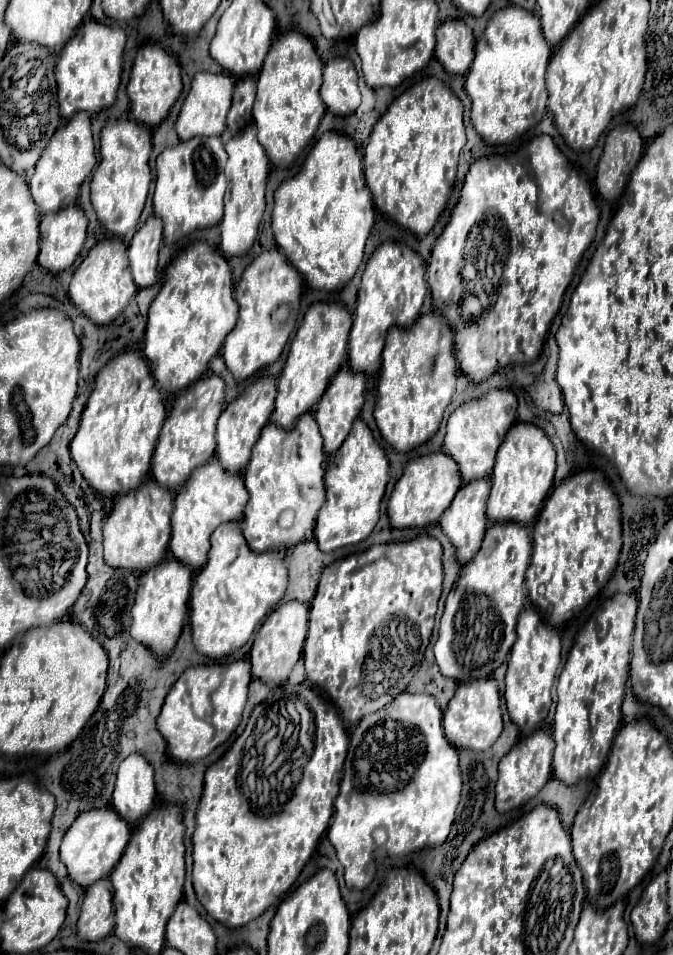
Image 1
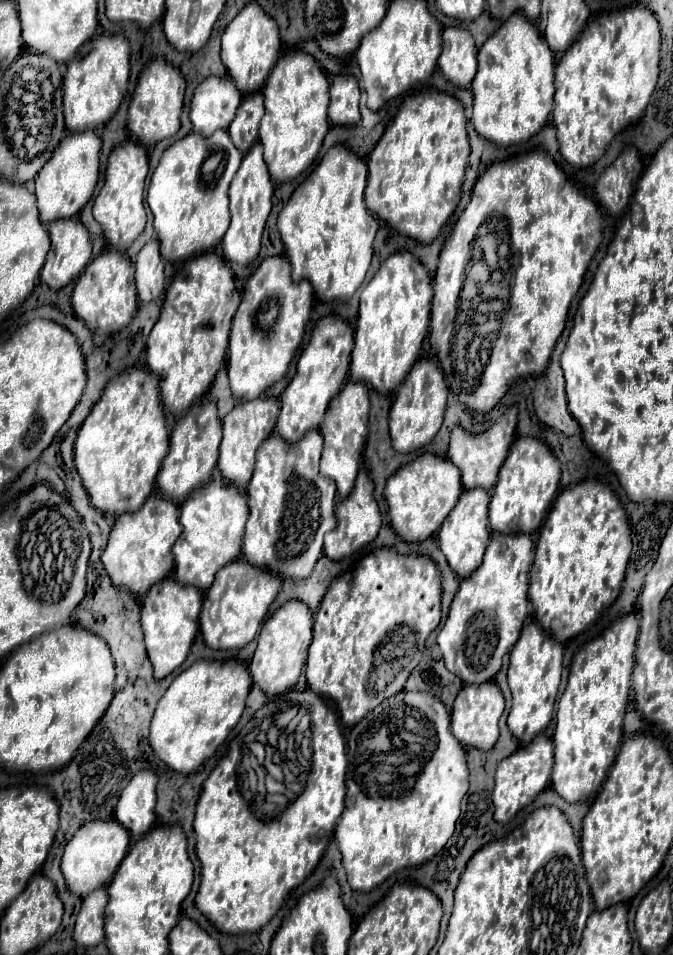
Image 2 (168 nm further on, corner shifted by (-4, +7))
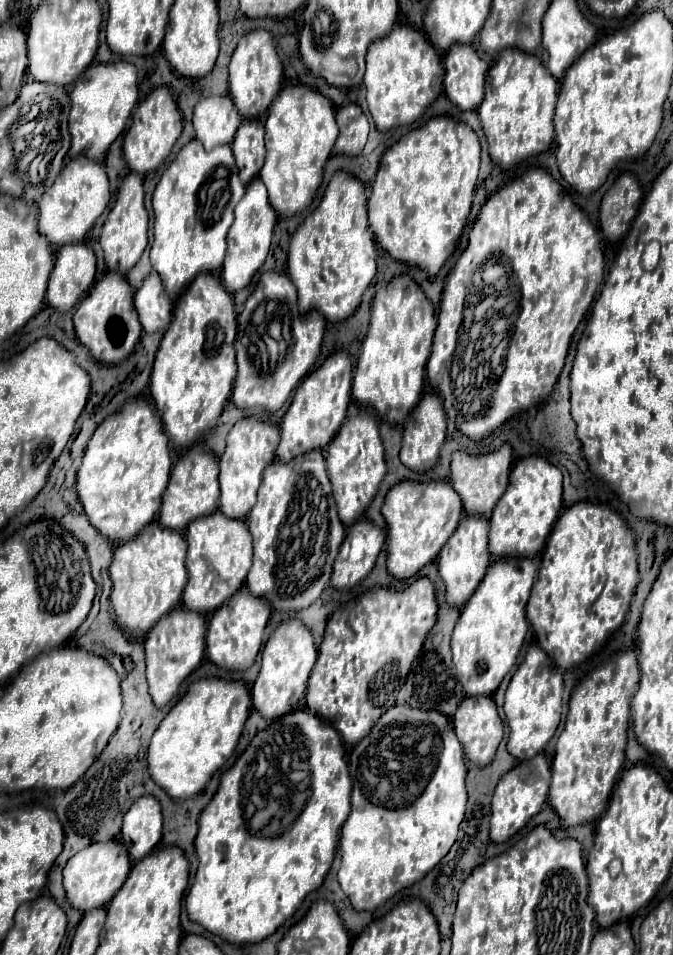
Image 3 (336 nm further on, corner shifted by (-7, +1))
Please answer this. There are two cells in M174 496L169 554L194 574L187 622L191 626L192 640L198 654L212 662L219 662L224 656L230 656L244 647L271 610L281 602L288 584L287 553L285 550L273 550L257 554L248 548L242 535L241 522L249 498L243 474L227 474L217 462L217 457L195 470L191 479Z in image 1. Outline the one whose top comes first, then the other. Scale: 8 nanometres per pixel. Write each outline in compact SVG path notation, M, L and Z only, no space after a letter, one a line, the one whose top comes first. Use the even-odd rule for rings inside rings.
M214 456L191 475L191 479L174 493L174 512L171 518L172 534L169 554L178 563L186 565L198 574L208 561L211 535L219 525L243 520L249 493L244 485L243 474L227 474Z
M238 521L222 524L216 528L210 539L208 561L193 578L187 622L191 626L196 651L212 662L219 662L224 656L232 655L254 637L258 626L281 602L288 584L285 550L265 551L261 554L251 551L242 535L242 527L242 522Z

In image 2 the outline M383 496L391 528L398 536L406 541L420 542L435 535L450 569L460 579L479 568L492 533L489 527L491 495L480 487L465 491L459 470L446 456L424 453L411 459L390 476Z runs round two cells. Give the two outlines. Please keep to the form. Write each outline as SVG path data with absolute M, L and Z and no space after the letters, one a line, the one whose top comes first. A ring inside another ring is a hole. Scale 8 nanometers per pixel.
M424 453L402 465L388 479L383 496L388 506L391 528L398 536L410 542L420 542L437 535L446 516L462 495L461 475L446 456Z
M480 487L473 488L471 491L462 491L454 508L438 529L436 537L440 550L448 560L450 569L460 579L473 574L482 563L492 533L491 527L489 527L490 497L490 492Z

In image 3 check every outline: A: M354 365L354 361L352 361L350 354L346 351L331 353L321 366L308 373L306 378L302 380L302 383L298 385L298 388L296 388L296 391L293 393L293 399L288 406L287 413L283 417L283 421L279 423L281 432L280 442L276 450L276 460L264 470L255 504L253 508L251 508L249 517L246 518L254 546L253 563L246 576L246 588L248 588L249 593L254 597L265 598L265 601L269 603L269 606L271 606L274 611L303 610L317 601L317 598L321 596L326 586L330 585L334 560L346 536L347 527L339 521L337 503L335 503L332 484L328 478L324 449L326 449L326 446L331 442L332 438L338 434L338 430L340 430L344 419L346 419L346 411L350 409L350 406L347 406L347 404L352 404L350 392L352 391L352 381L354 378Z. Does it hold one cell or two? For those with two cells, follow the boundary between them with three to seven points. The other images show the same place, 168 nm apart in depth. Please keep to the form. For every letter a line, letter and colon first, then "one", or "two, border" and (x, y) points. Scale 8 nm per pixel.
A: two, border (323, 451), (312, 449), (287, 462), (281, 462), (276, 459)

